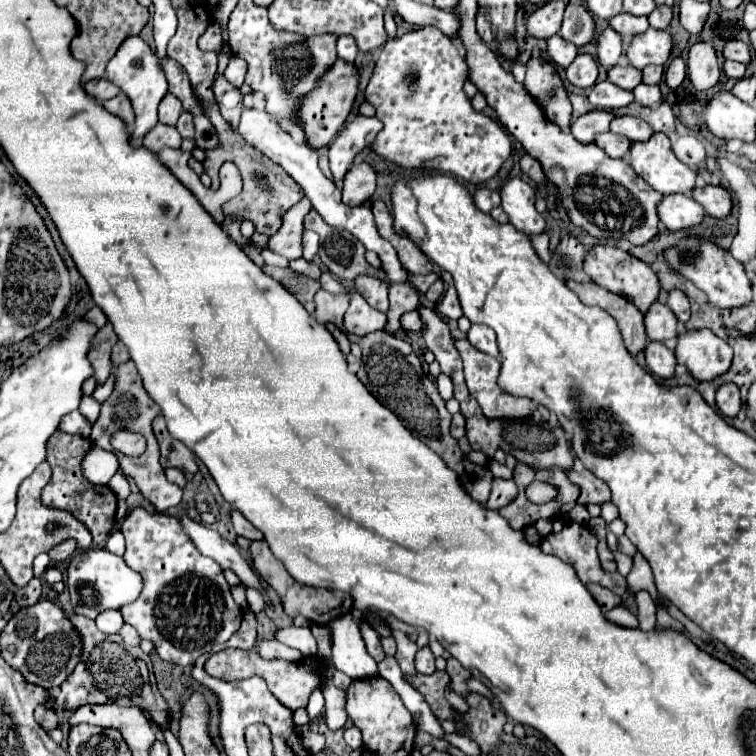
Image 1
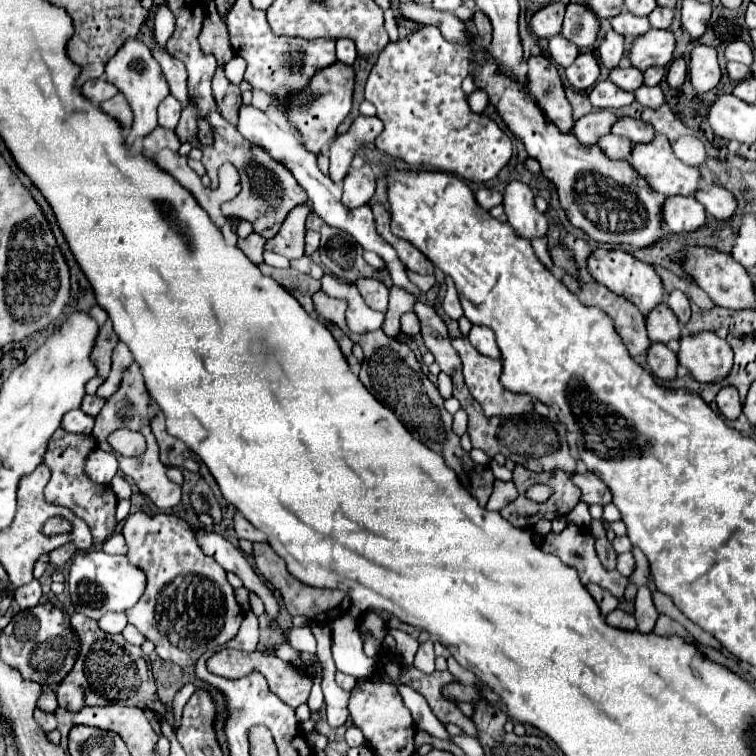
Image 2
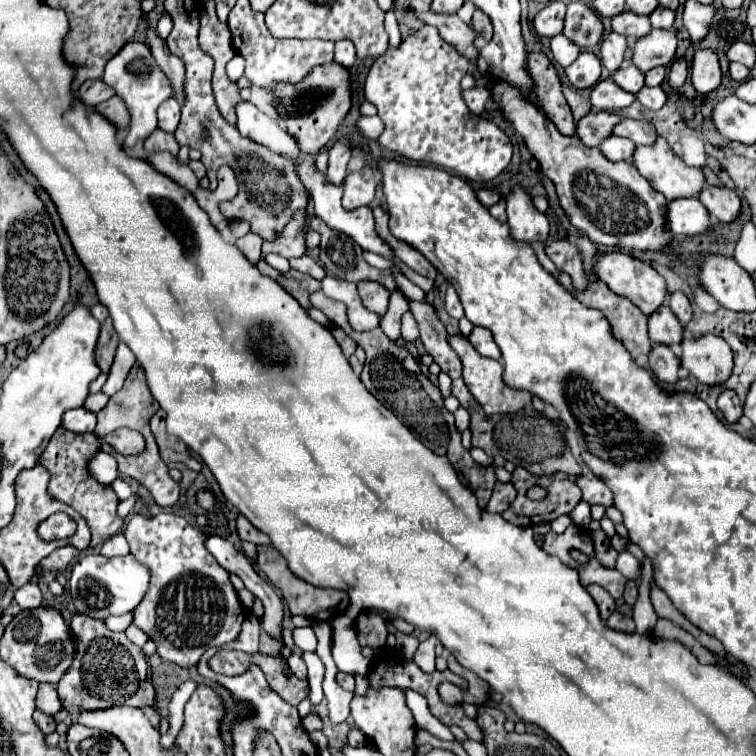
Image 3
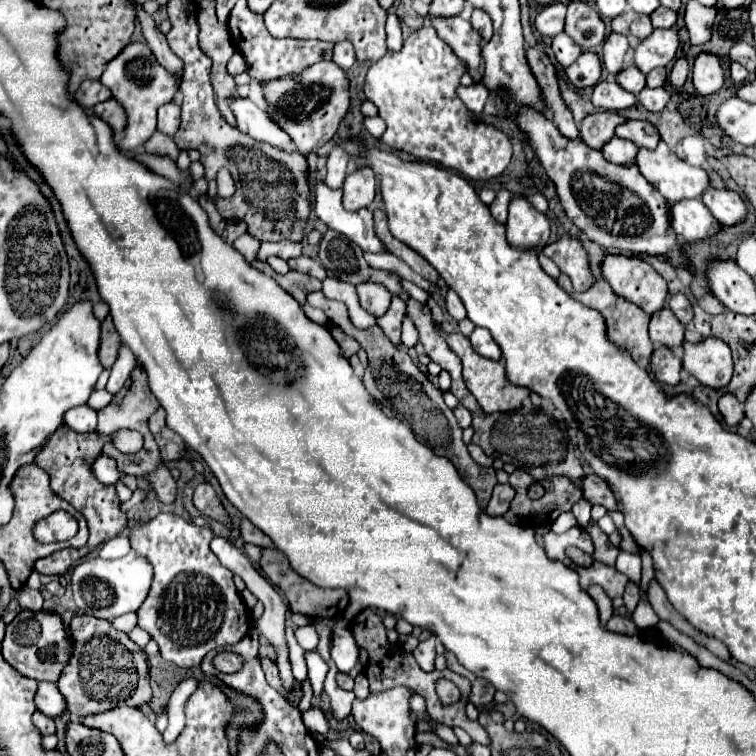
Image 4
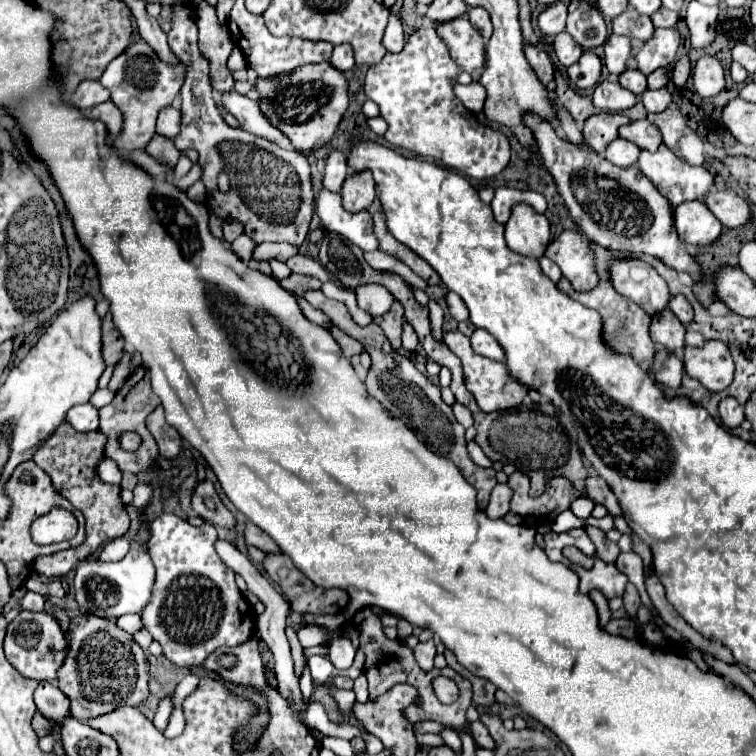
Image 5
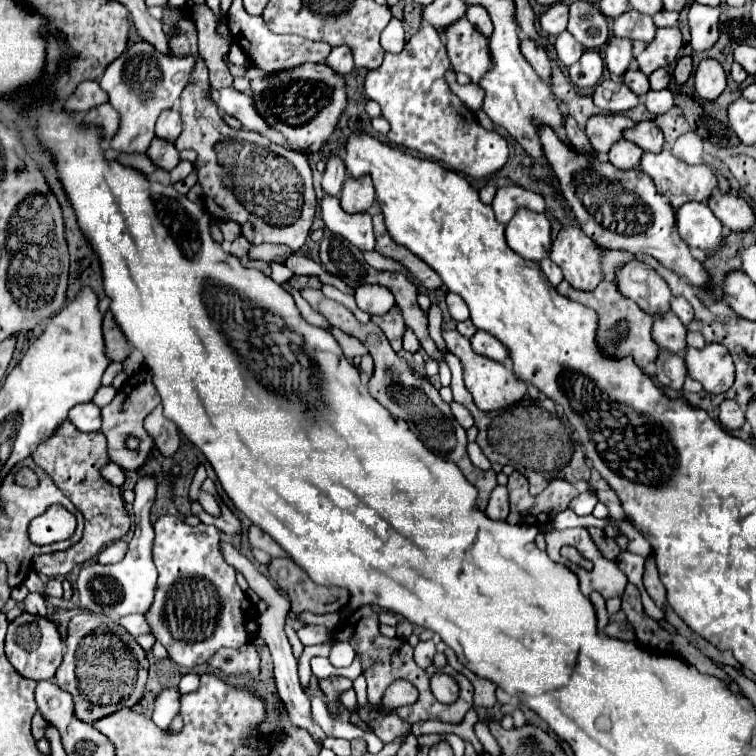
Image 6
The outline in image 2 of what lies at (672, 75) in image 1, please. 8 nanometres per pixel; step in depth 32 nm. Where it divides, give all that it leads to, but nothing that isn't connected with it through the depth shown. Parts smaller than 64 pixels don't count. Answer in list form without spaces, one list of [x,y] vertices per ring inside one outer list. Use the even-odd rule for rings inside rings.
[[[676,58],[676,60],[672,60],[672,64],[670,64],[670,68],[668,68],[668,74],[666,74],[666,82],[670,84],[670,88],[678,88],[678,86],[682,86],[682,82],[684,82],[684,78],[686,78],[686,62],[684,62],[684,58]]]

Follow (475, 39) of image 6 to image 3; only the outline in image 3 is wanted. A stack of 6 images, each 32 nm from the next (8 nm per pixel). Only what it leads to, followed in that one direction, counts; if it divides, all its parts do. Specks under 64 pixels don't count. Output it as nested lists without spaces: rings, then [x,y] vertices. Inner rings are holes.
[[[412,10],[412,14],[420,18],[424,24],[436,26],[440,30],[440,36],[448,44],[456,46],[458,52],[466,54],[472,64],[478,62],[478,50],[474,46],[476,32],[466,22],[462,22],[456,14],[438,14],[432,10]]]

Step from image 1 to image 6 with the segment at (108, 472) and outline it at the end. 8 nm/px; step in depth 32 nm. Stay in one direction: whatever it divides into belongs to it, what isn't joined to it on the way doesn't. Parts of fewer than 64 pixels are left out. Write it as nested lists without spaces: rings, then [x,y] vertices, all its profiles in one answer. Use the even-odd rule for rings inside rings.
[[[108,462],[108,464],[102,466],[102,478],[104,478],[106,482],[110,482],[112,486],[122,486],[122,482],[124,482],[124,472],[122,472],[122,468],[120,468],[118,464]]]

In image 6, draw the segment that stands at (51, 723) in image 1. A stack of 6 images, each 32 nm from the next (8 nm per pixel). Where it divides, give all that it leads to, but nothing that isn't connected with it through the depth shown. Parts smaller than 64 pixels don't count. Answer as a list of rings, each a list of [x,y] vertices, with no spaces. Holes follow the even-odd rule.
[[[36,712],[34,714],[34,718],[32,718],[32,732],[34,732],[34,736],[36,736],[36,740],[40,740],[42,736],[44,736],[44,732],[46,732],[46,728],[48,728],[50,724],[42,718],[42,714],[40,712]]]

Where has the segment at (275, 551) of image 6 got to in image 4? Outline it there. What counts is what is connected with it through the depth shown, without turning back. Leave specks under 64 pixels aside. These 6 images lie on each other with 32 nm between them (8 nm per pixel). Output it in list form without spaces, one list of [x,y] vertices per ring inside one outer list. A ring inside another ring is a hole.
[[[242,518],[242,522],[240,522],[240,534],[242,534],[242,540],[244,540],[244,542],[252,542],[252,544],[256,544],[256,546],[260,546],[260,548],[274,546],[272,540],[270,540],[264,532],[260,532],[258,528],[254,528],[246,518]]]

